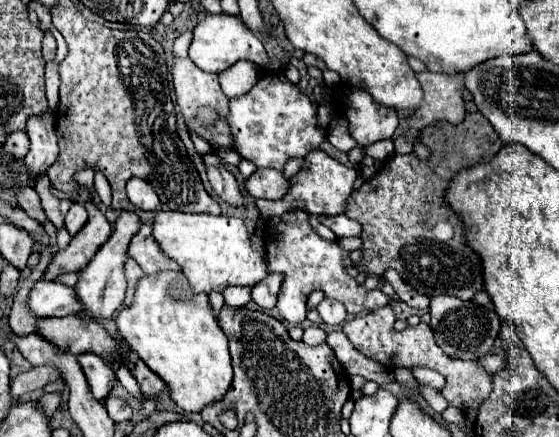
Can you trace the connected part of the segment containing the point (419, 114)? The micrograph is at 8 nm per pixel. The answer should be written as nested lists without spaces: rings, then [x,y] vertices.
[[[416,73],[424,99],[422,105],[408,117],[408,125],[422,129],[434,121],[448,121],[458,125],[464,119],[464,99],[462,99],[462,77],[460,75],[442,75],[442,73]]]

